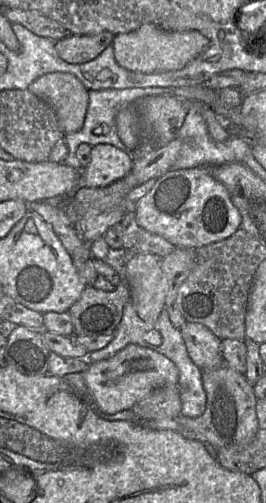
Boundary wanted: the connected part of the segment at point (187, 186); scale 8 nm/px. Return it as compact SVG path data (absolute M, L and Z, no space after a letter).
M209 166L167 171L139 200L135 213L136 221L143 230L186 249L226 239L241 228L242 222L228 190L212 176Z

